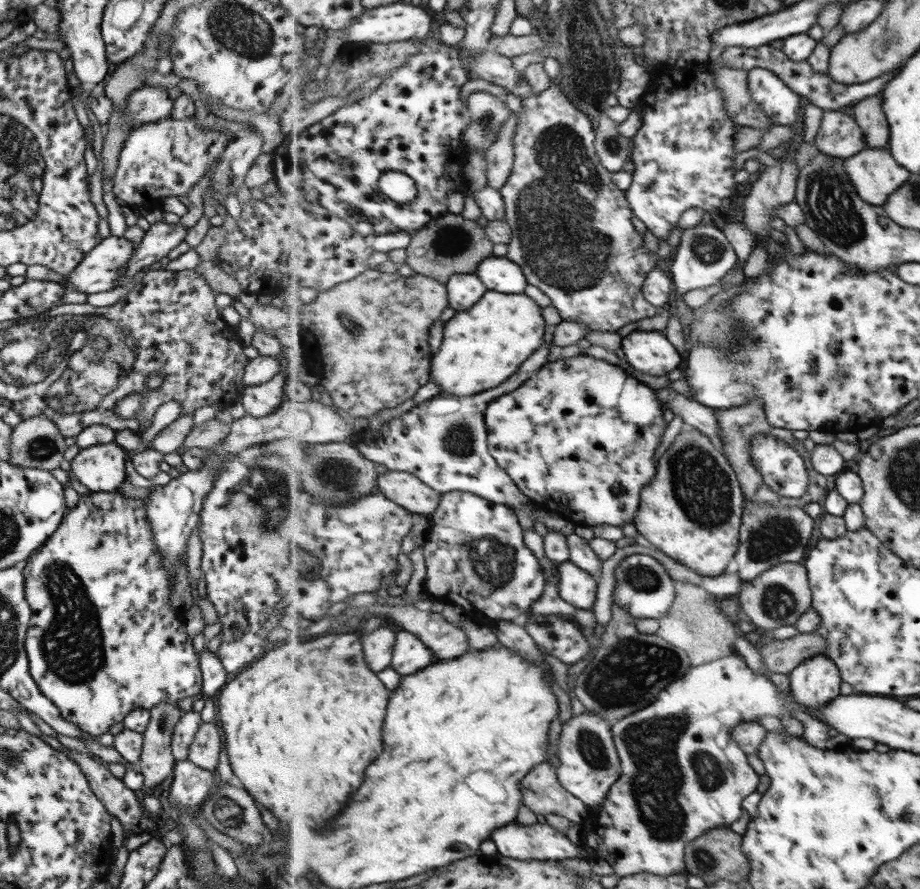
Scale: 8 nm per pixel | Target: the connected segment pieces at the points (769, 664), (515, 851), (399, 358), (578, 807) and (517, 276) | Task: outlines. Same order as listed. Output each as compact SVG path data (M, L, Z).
M819 632L801 633L788 639L773 640L757 648L768 672L791 674L804 660L827 650L828 640Z
M515 820L493 833L492 840L500 855L519 860L560 861L581 856L579 846L547 823L525 826Z
M369 269L359 277L354 278L351 281L339 284L333 289L326 291L325 293L316 293L310 295L288 295L284 298L278 298L271 306L269 318L271 320L272 330L286 325L290 322L292 325L299 323L302 326L304 332L304 344L303 350L305 352L305 358L307 360L303 372L310 374L314 383L318 389L326 391L331 397L334 404L348 414L350 419L358 416L369 418L373 416L379 410L383 408L397 408L399 404L407 402L409 398L417 394L417 390L421 386L425 386L432 377L432 354L431 348L429 348L429 328L441 318L443 310L450 306L448 287L439 282L439 280L425 276L423 274L415 274L410 277L400 276L397 272L385 273L379 272L377 269Z
M547 761L534 769L521 784L521 790L525 790L524 804L538 815L558 814L573 823L585 820L591 810L559 782L557 772L558 768L553 768Z
M491 257L479 264L476 272L491 291L524 294L529 286L524 270L506 257Z

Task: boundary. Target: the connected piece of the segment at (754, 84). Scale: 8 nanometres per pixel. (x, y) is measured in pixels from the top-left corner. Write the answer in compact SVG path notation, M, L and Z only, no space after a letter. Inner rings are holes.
M772 70L748 71L748 85L751 98L774 124L789 126L803 118L805 98L791 90Z

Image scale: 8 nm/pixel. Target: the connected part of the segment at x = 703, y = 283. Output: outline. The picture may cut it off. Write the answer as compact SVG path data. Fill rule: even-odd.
M698 224L684 230L676 251L670 269L676 287L676 313L686 312L689 314L692 310L684 305L681 297L691 290L719 284L721 278L737 265L737 254L733 250L733 246L729 244L729 240L725 238L725 234L719 228L715 228L713 224L710 226Z

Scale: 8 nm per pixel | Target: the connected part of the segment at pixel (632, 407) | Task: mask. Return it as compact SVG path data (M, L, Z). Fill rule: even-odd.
M581 353L572 358L546 363L539 370L539 373L526 380L517 390L509 394L503 394L489 404L485 411L485 418L488 425L490 453L508 471L509 476L533 500L536 506L543 507L566 519L575 520L577 524L589 527L597 526L597 524L610 524L622 528L628 522L635 523L636 514L641 507L642 490L652 483L657 474L658 459L655 458L655 452L661 446L661 442L665 438L665 432L667 432L667 422L663 418L662 402L655 389L650 388L634 375L629 374L621 366L615 366L615 364L609 364L607 360L599 360L599 358Z

